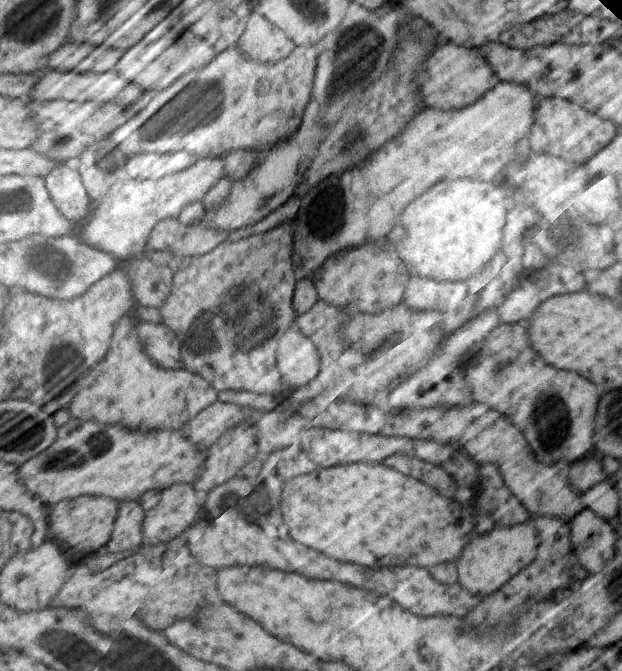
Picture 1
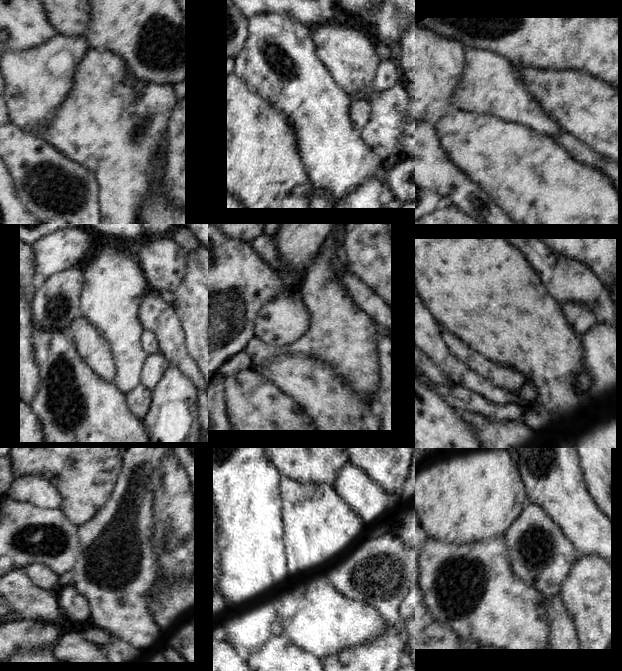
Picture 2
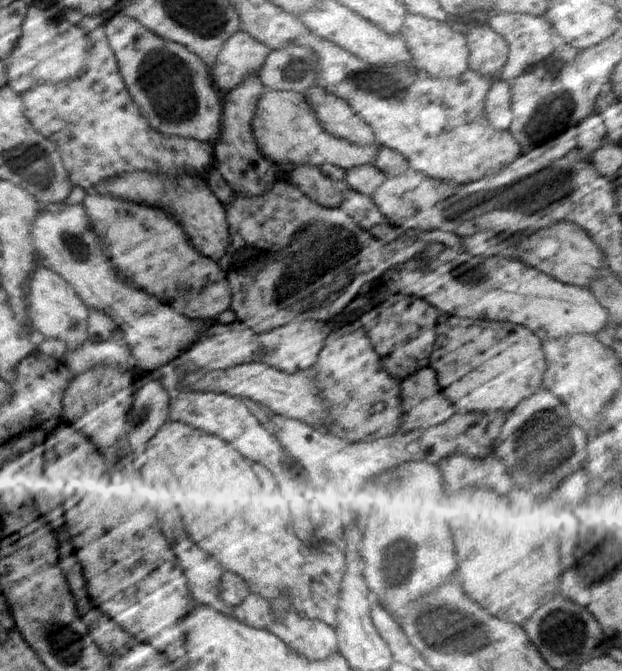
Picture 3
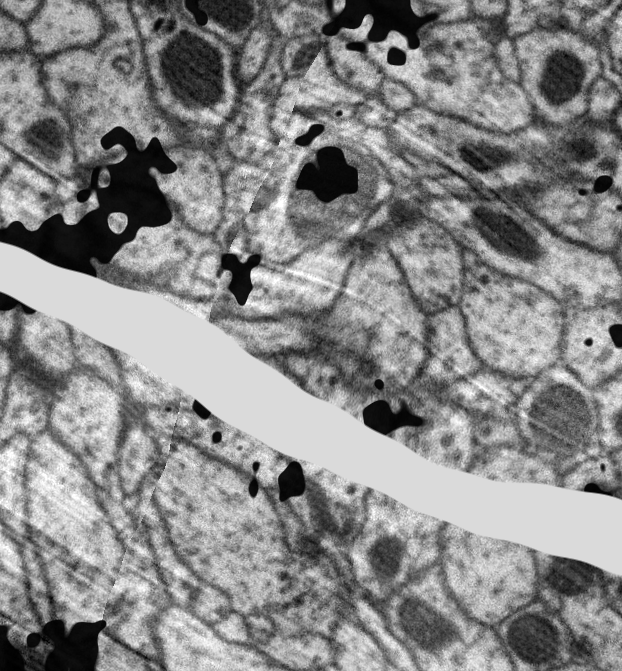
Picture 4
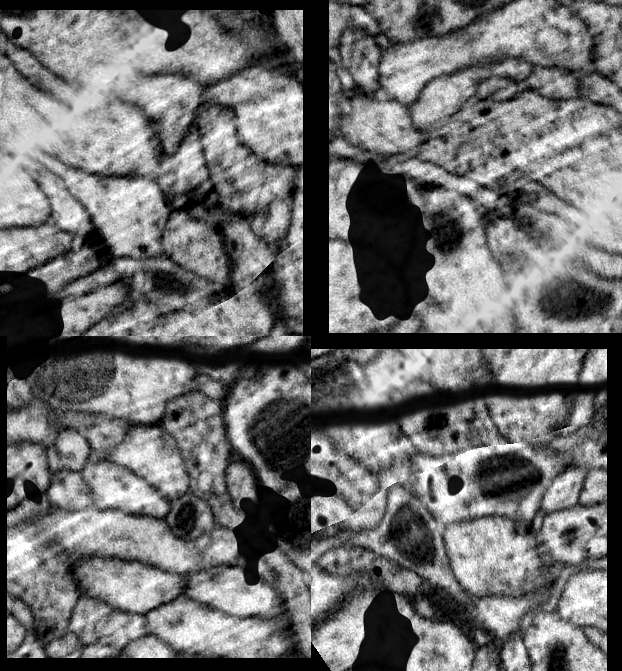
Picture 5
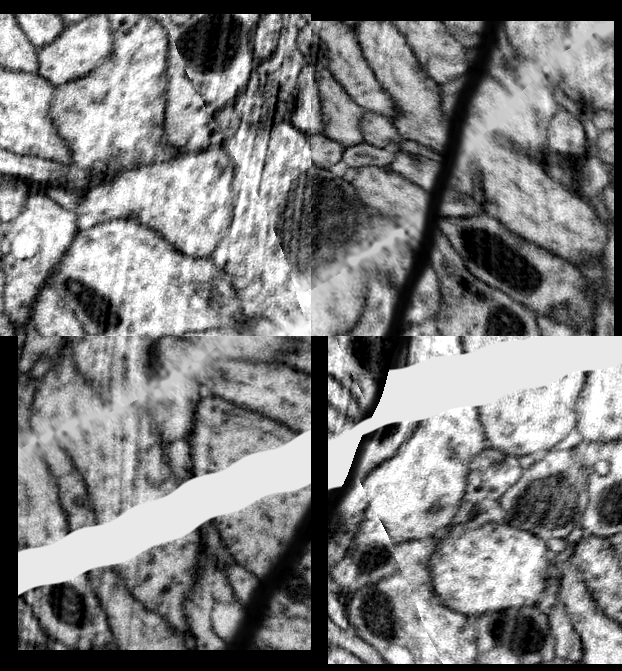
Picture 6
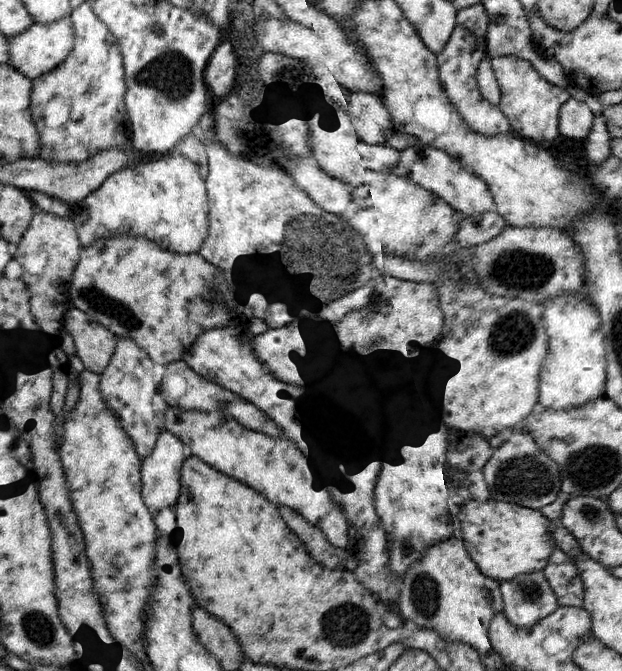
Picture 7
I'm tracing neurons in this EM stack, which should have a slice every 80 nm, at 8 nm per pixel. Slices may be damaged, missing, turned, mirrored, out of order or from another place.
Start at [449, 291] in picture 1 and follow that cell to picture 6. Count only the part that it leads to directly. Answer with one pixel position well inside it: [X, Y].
[409, 496]

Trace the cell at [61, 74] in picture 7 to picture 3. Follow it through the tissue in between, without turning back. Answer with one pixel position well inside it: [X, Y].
[111, 134]

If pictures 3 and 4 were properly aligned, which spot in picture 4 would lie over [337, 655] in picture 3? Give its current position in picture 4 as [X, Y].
[323, 657]

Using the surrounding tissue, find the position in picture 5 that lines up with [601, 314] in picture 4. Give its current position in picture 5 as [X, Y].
[372, 455]

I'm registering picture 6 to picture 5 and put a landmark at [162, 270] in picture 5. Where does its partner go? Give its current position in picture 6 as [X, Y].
[94, 327]

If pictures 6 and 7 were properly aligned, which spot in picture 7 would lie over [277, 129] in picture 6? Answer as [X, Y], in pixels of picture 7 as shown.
[253, 165]

